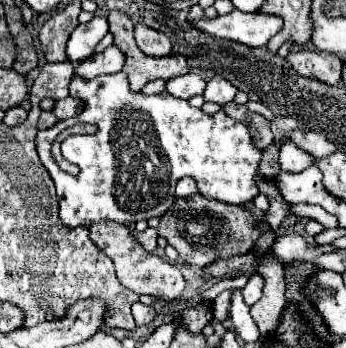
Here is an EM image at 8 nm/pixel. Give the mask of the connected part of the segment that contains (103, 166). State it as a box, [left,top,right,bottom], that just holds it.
[35,71,262,229]

